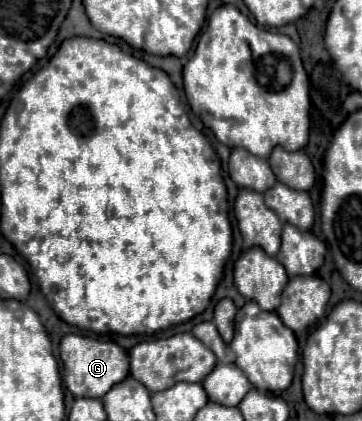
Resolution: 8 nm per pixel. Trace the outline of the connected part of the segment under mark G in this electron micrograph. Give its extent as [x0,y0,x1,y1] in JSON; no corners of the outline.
[61,334,129,398]

